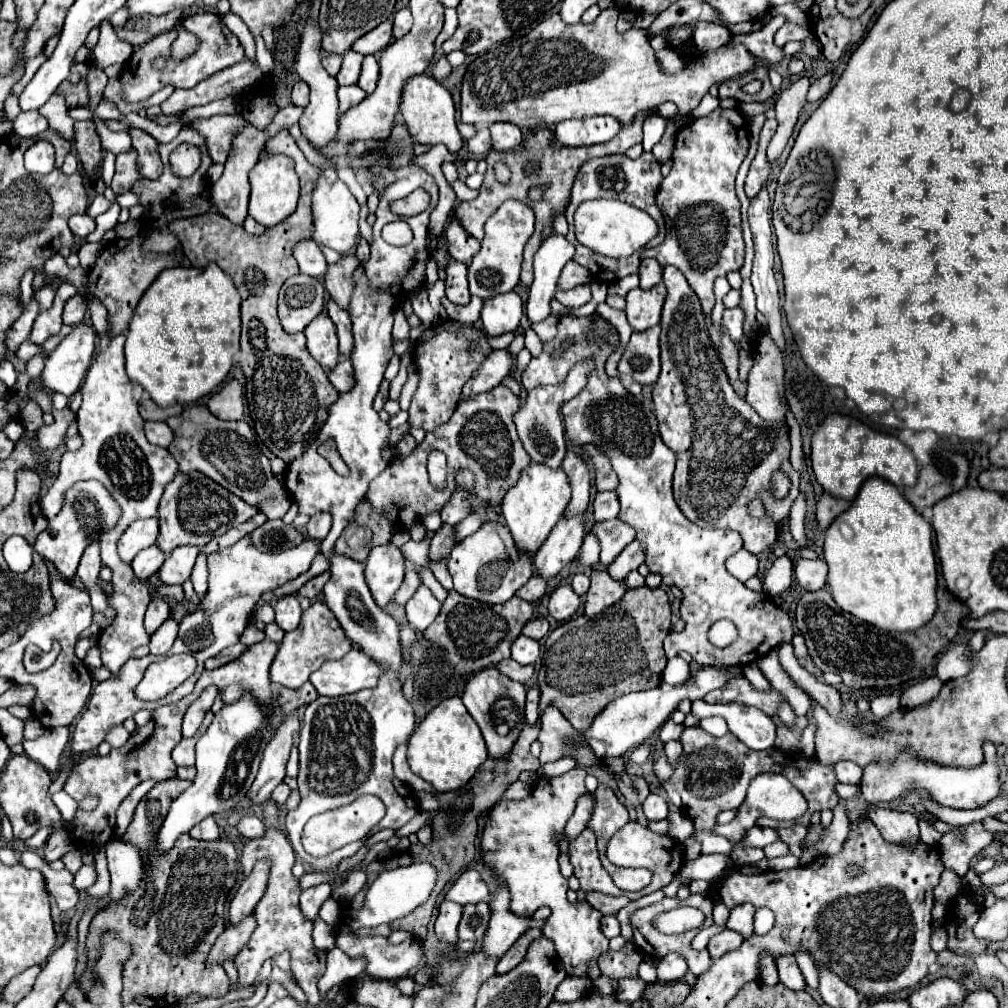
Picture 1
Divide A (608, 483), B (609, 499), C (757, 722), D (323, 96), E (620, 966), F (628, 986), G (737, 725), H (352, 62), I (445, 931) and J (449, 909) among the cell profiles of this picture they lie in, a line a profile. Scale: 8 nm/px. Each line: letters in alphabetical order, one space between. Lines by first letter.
A
B
C G
D
E
F
H
I J

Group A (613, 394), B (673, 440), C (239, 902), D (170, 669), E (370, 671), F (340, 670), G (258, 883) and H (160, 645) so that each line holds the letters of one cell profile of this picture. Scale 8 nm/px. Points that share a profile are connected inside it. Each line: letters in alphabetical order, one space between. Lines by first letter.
A
B
C G
D
E F
H

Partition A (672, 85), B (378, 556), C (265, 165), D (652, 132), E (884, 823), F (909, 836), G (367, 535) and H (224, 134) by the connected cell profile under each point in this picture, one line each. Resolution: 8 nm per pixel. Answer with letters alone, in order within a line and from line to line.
A
B
C
D
E F
G
H

